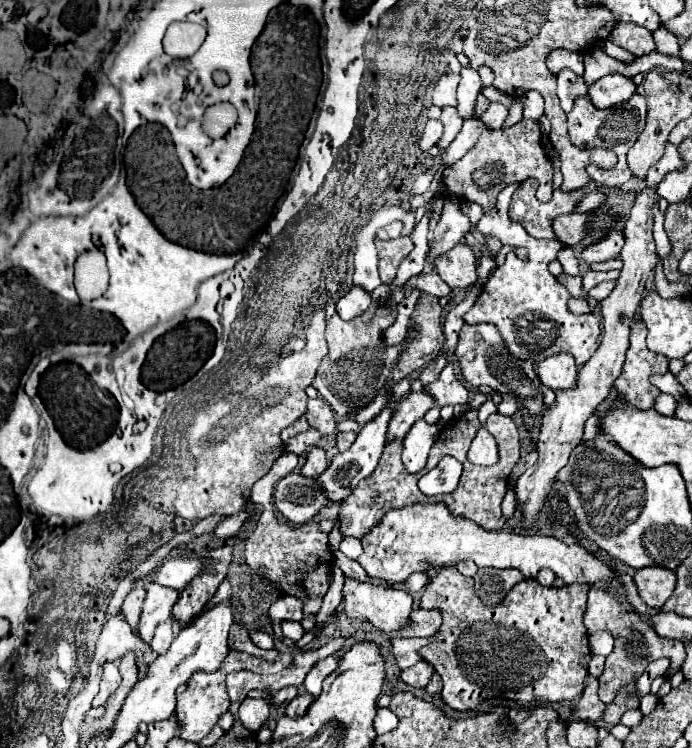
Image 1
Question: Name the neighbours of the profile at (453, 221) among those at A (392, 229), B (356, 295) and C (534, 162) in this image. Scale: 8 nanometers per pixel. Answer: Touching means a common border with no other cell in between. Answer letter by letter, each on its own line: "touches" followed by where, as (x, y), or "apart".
A: apart
B: apart
C: touches (454, 196)

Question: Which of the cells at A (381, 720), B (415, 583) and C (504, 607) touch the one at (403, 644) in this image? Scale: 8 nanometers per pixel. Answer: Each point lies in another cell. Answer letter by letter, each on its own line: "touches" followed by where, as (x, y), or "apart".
A: apart
B: apart
C: touches (422, 647)

